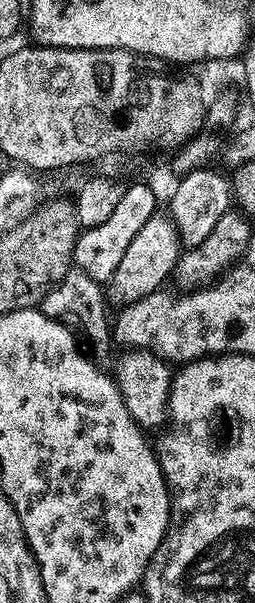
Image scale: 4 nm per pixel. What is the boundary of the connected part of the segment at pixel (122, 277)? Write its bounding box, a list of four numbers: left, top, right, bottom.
[107,213,179,309]

